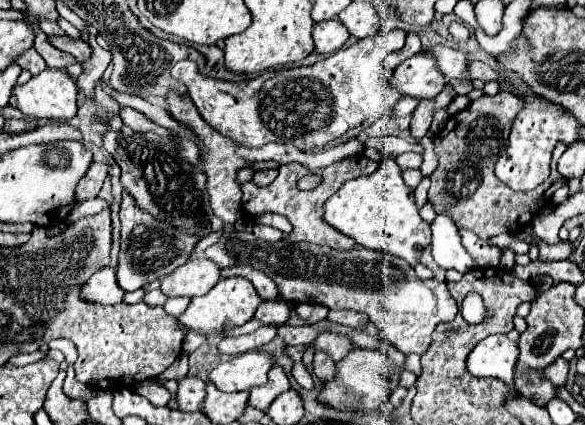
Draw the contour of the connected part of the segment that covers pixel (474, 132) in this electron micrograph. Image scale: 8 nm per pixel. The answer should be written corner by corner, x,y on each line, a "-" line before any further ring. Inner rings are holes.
499,92
497,96
481,96
473,100
463,112
447,120
447,126
435,136
435,152
439,158
437,170
429,176
429,200
435,210
447,206
451,208
451,216
459,228
475,232
479,238
489,240
503,232
519,232
527,226
539,210
543,210
557,188
567,184
567,178
559,176
557,160
567,150
563,142
559,142
553,150
551,176
531,192
515,192
507,188
493,172
495,160
507,148
507,136
511,132
513,120
519,114
523,100
519,100
511,92
-
491,186
493,192
491,192

